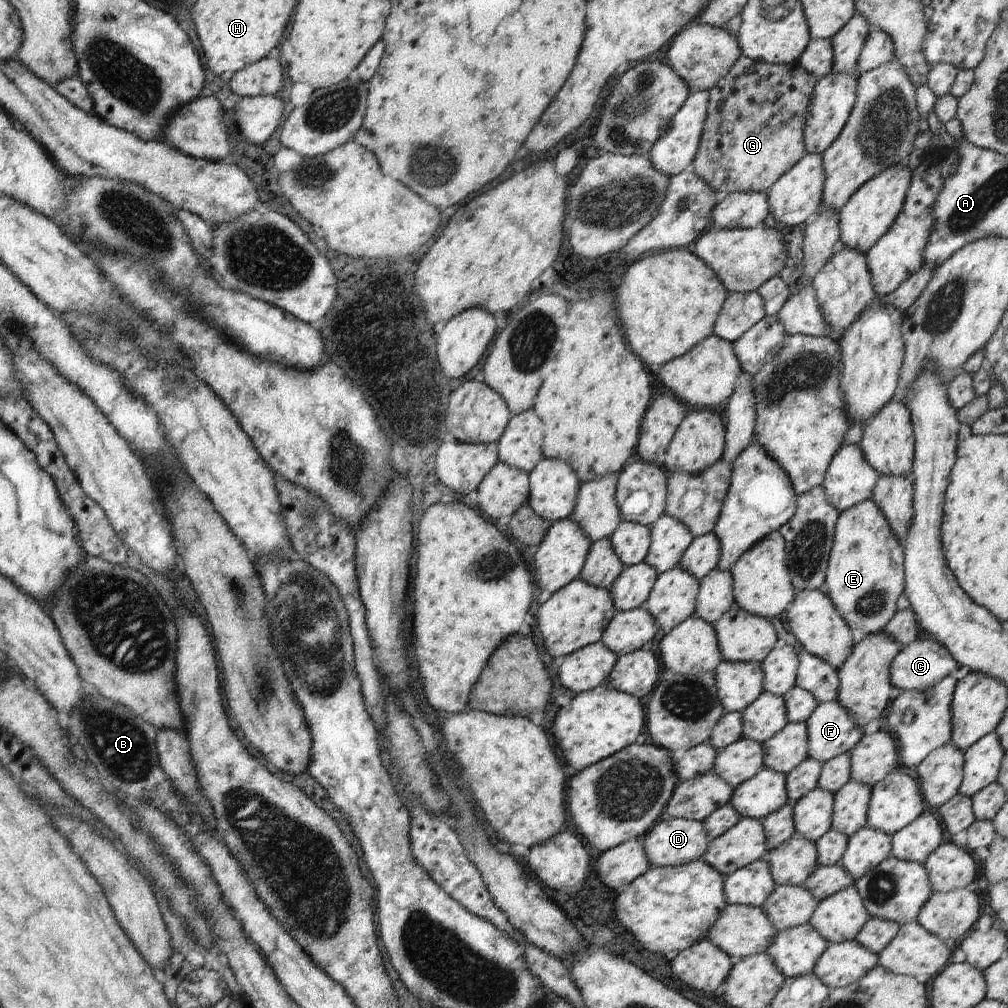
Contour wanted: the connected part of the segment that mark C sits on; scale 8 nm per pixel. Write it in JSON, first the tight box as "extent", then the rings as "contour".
{"extent":[890,640,960,691],"contour":[[[916,640],[894,658],[890,683],[900,690],[912,691],[935,686],[960,668],[950,652],[938,642]]]}

